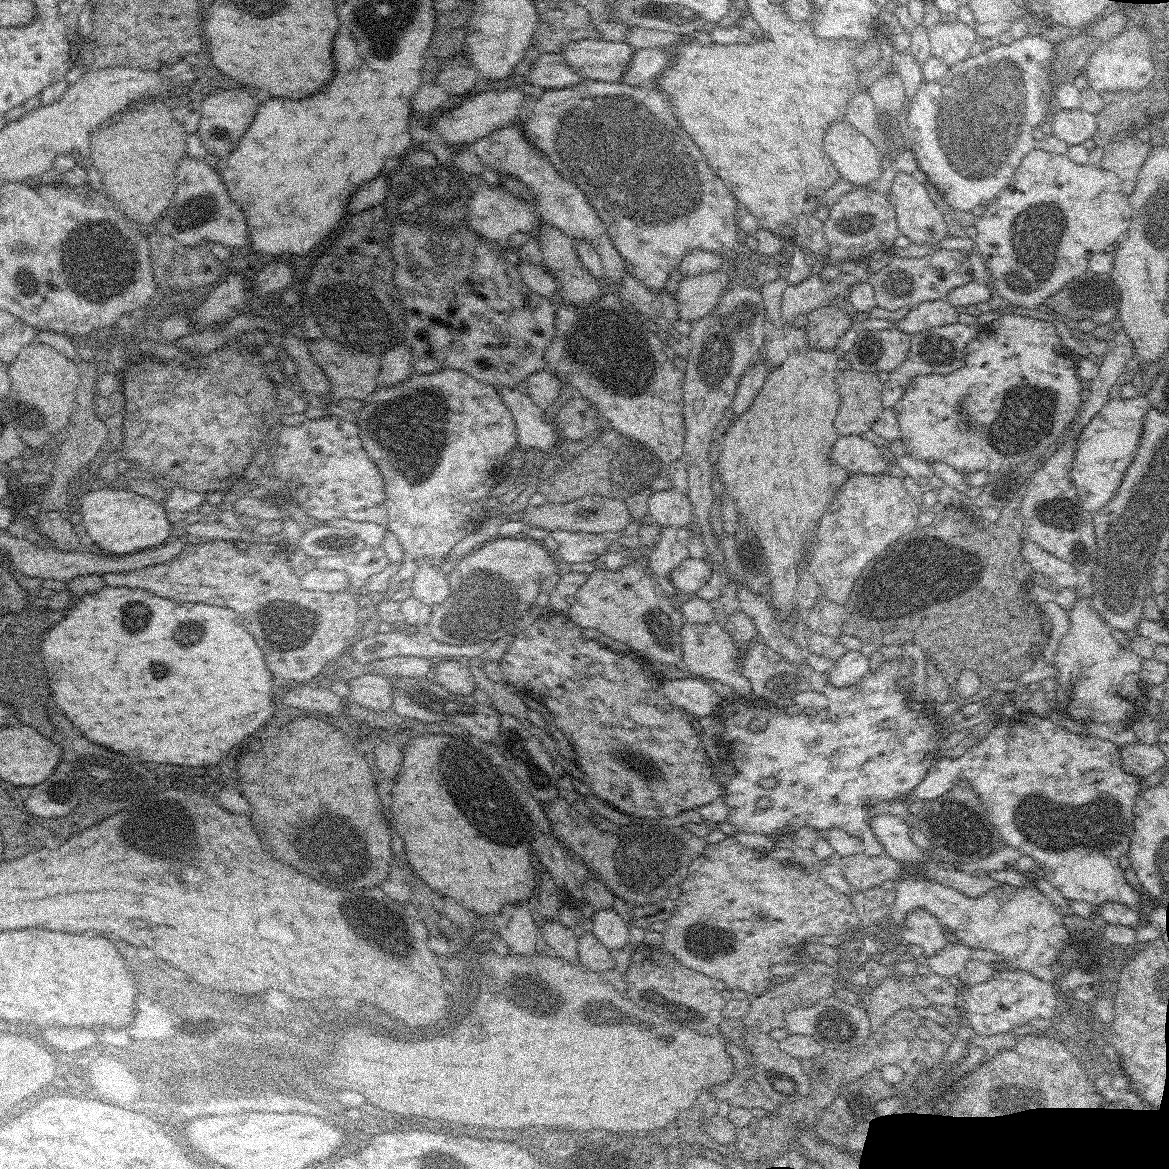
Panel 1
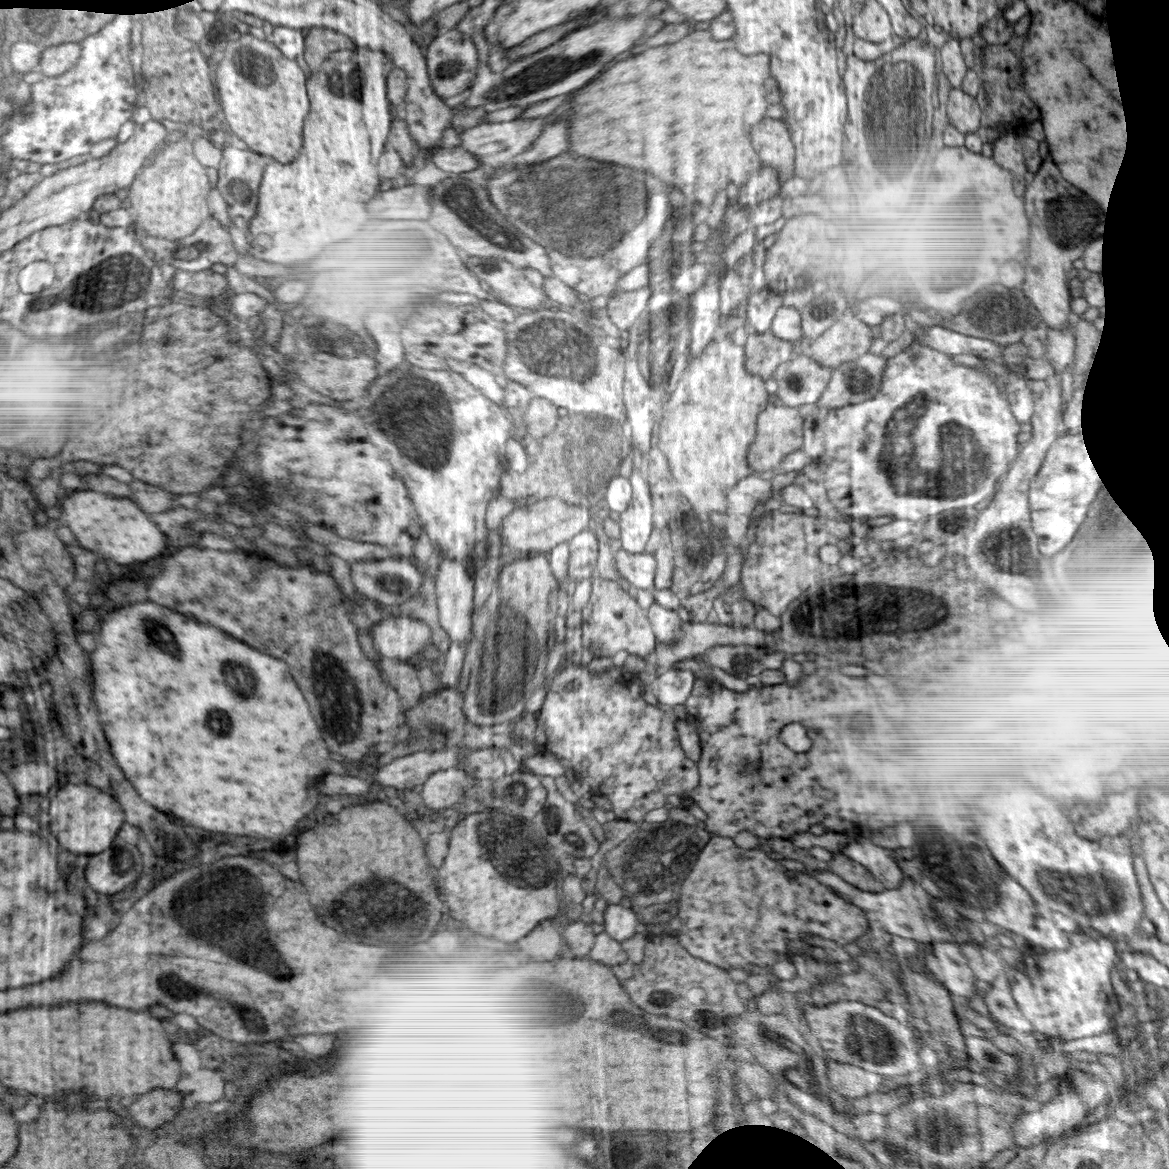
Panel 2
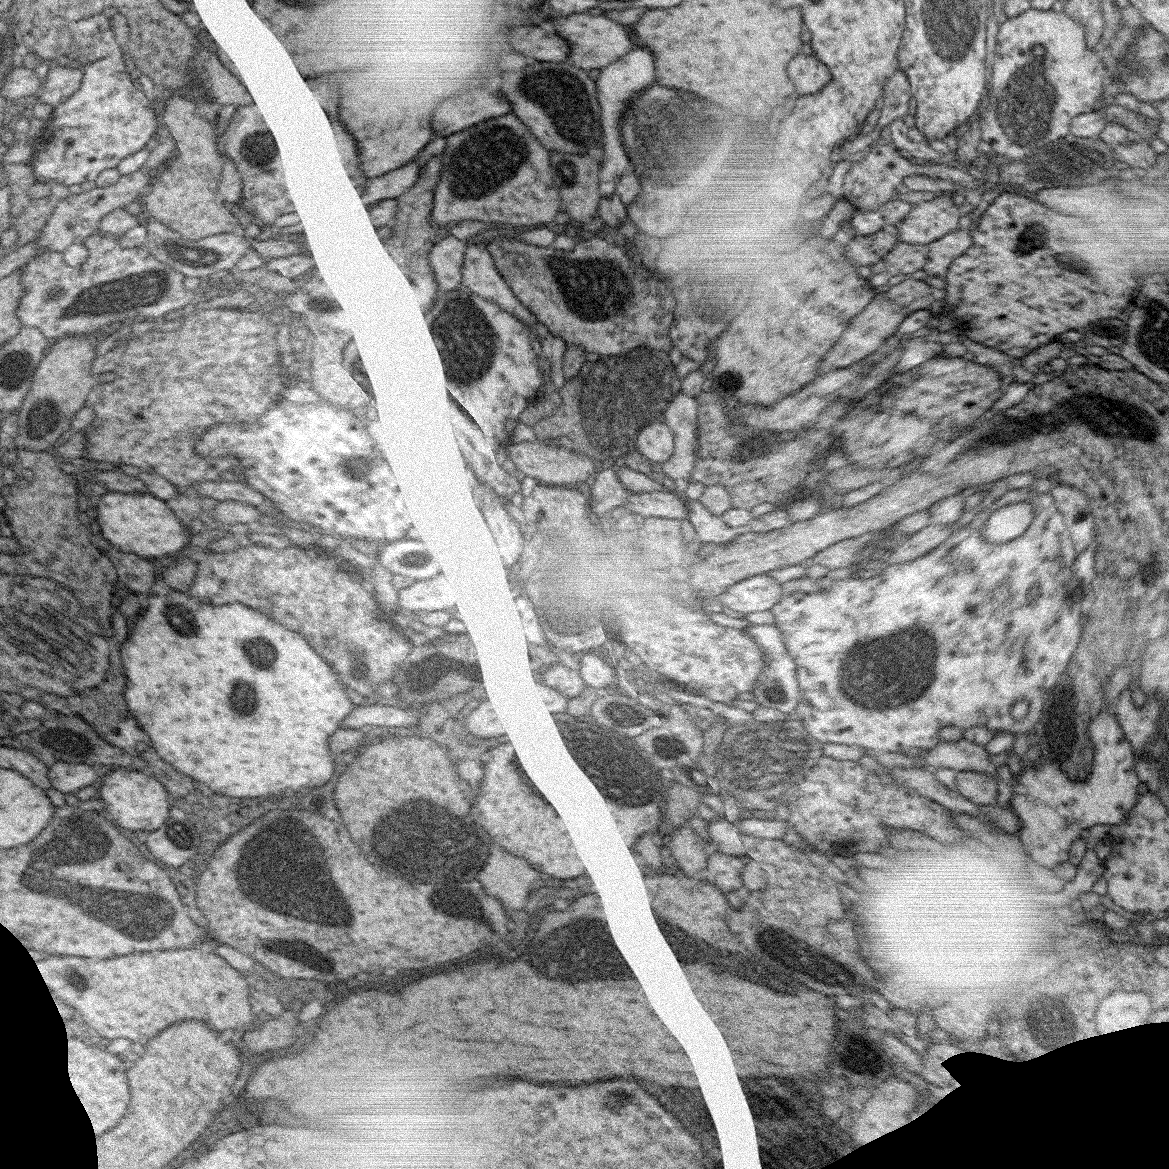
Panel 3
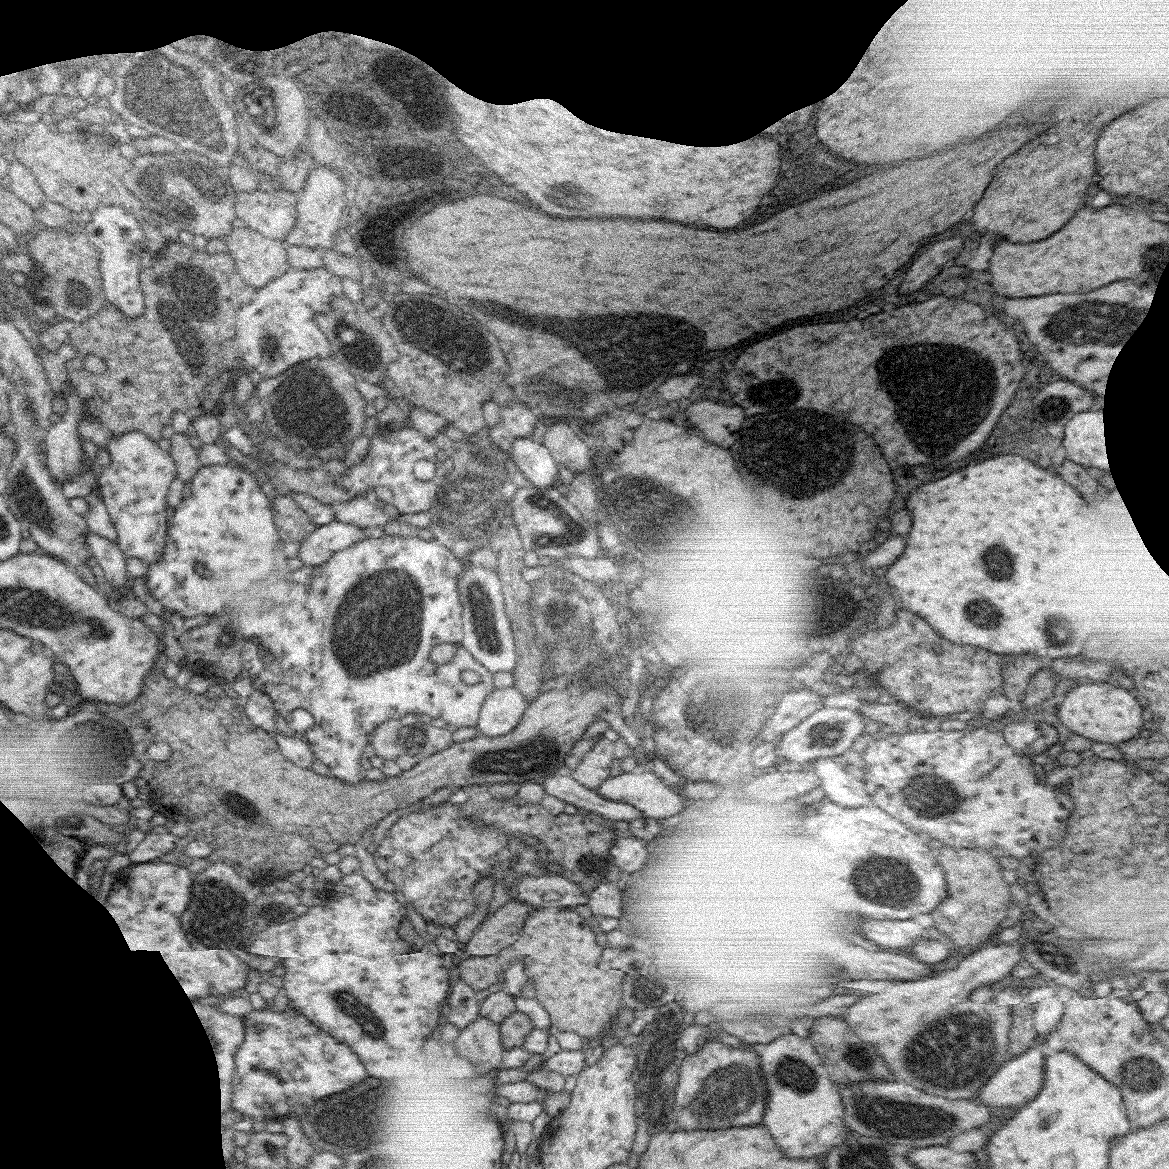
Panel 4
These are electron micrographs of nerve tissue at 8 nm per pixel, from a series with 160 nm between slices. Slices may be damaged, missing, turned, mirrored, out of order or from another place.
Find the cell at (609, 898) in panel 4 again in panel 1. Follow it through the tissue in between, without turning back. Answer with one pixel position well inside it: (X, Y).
(673, 550)

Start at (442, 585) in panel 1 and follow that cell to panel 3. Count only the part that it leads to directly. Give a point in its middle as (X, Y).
(509, 541)

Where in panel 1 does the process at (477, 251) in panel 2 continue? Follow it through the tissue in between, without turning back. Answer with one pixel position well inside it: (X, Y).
(560, 203)

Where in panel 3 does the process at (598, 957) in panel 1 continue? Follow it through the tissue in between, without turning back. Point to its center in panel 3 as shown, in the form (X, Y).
(724, 871)

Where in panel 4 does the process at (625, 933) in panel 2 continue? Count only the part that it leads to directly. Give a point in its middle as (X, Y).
(534, 461)

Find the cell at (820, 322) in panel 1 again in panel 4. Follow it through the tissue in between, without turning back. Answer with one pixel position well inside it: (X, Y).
(512, 1029)

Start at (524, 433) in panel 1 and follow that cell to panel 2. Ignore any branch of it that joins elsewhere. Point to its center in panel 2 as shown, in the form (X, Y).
(482, 379)

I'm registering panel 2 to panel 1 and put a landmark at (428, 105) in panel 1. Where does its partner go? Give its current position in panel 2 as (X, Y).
(386, 189)

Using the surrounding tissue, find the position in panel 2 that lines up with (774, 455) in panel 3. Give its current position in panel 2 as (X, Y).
(699, 539)

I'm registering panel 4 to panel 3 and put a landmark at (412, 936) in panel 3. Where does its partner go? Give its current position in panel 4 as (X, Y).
(816, 352)

